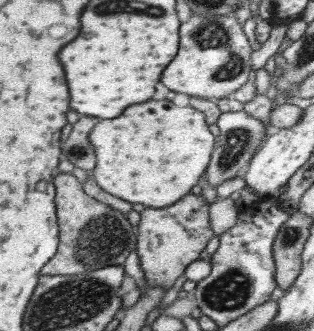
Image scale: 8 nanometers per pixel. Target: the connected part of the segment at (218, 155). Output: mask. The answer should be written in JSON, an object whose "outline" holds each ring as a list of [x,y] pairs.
{"outline":[[[243,110],[235,112],[220,112],[216,119],[219,129],[219,136],[215,137],[215,144],[210,156],[210,161],[205,168],[205,181],[209,187],[219,187],[223,181],[232,177],[243,177],[248,168],[251,157],[256,153],[256,149],[264,140],[266,130],[271,130],[267,122],[246,114]]]}

